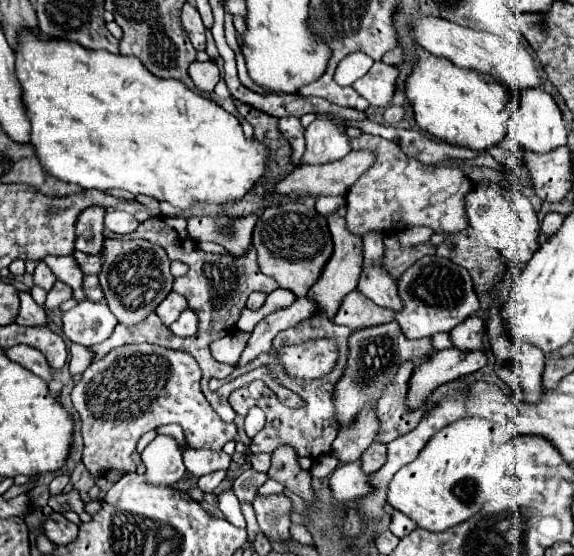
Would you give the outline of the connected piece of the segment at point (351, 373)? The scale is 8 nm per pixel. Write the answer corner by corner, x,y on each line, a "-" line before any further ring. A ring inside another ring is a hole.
392,320
390,324
374,326
374,328
362,328
358,332
352,332
350,336
350,358
346,372
342,380
338,382
338,392
334,392
334,404
336,404
336,414
338,414
338,424
348,426
350,420
358,414
362,406
366,406
366,400
378,400
382,394
382,388
386,386
386,380
394,376
398,370
400,360
412,360
412,358
422,358
434,354
434,348
430,346
430,338
420,338
420,340
410,340
402,334
398,336
398,322

